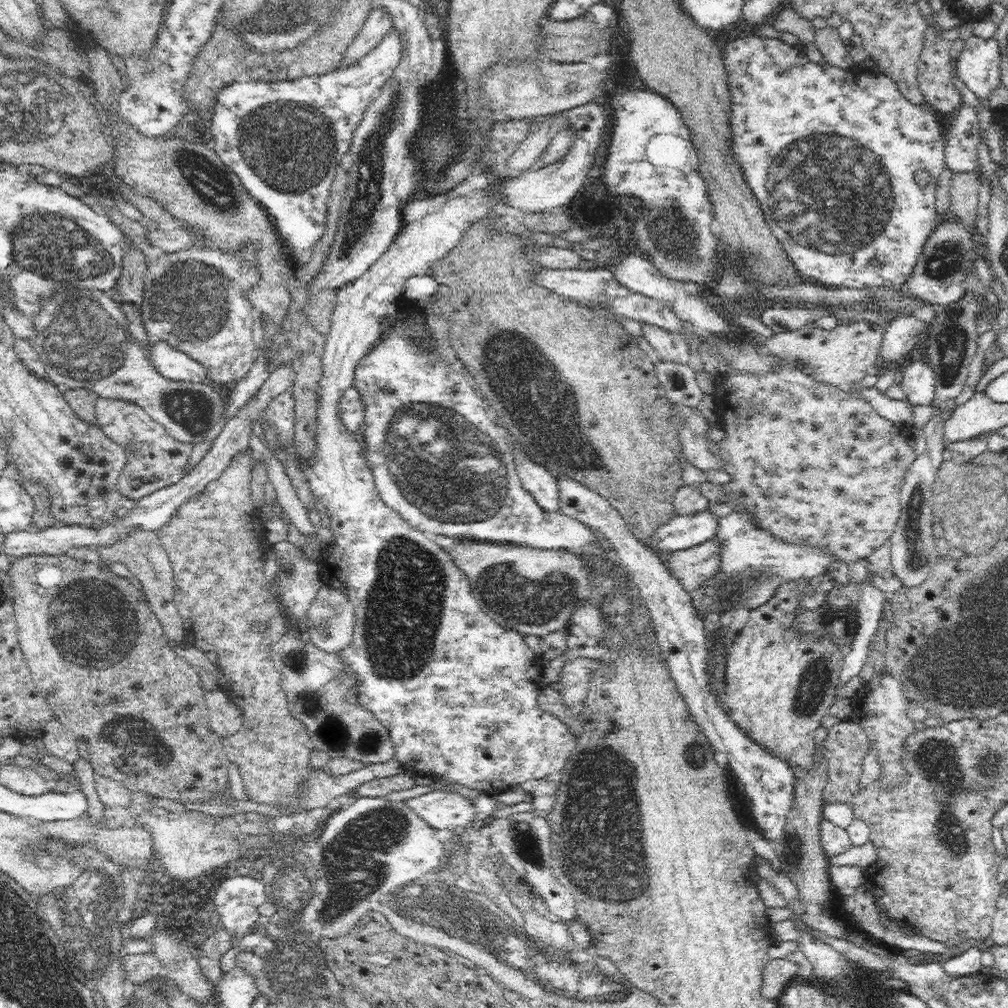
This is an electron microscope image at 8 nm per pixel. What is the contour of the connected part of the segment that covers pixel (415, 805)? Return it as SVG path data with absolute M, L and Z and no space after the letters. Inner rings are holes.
M438 789L406 799L405 804L430 826L446 831L456 826L469 828L471 821L479 816L470 799L456 791Z

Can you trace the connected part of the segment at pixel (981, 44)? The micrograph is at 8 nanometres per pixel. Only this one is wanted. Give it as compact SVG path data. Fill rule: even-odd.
M972 34L966 39L961 53L956 54L957 78L966 84L978 101L988 103L990 96L1001 85L1000 45L996 37L982 38Z

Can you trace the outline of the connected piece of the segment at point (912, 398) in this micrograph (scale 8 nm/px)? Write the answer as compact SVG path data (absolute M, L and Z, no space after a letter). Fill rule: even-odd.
M908 361L903 369L901 387L912 405L932 405L935 394L935 374L923 361Z

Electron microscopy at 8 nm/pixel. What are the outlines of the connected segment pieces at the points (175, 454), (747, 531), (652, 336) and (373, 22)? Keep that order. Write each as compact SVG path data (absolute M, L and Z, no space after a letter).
M98 397L96 419L104 434L118 443L126 452L126 466L118 476L118 491L134 500L176 484L186 475L186 464L194 444L178 442L136 403L120 399Z
M732 511L728 516L719 518L715 536L721 547L721 568L702 586L705 592L700 603L706 609L706 614L699 615L701 618L708 616L712 607L718 608L719 615L724 615L726 607L754 610L772 599L784 582L802 578L810 580L824 574L835 561L825 548L786 542L780 537L774 537L764 527L758 527L754 520L754 515L744 514L744 511Z
M643 324L643 336L653 346L661 360L687 364L690 358L690 342L680 332L670 332L658 326Z
M381 7L373 8L368 14L362 30L356 34L354 42L346 48L344 58L340 60L340 68L350 68L359 58L376 48L382 38L393 29L394 21L392 21L390 11Z

